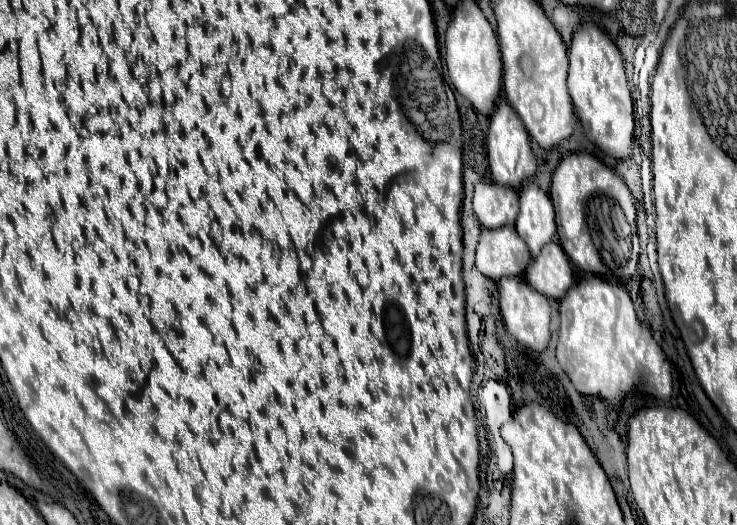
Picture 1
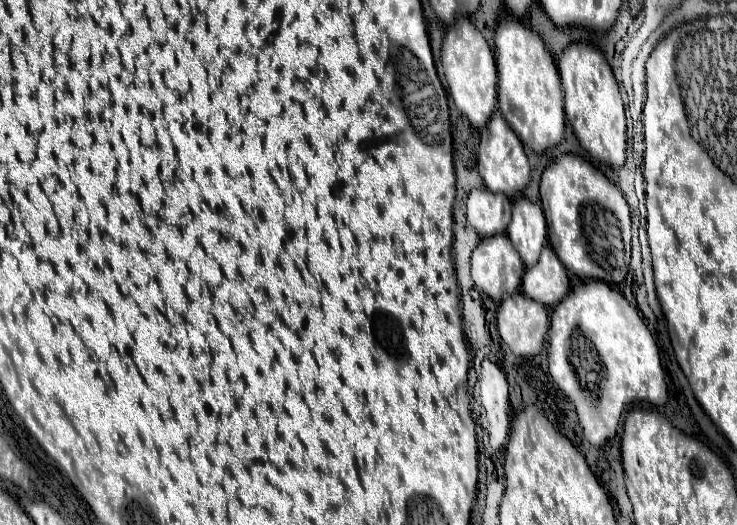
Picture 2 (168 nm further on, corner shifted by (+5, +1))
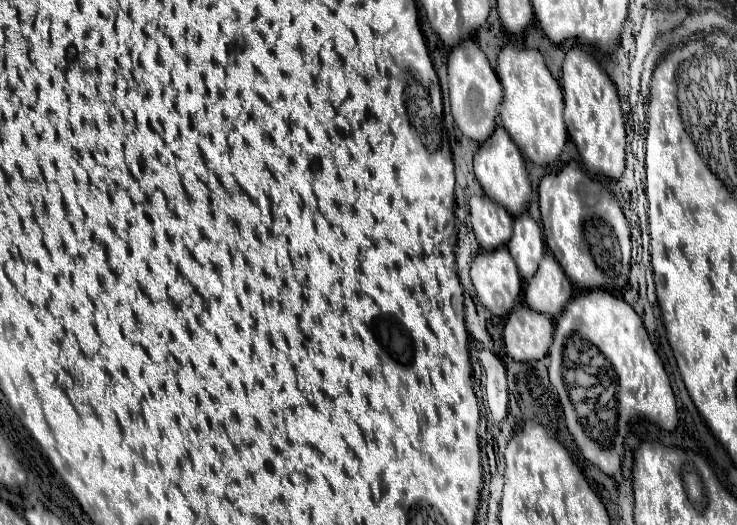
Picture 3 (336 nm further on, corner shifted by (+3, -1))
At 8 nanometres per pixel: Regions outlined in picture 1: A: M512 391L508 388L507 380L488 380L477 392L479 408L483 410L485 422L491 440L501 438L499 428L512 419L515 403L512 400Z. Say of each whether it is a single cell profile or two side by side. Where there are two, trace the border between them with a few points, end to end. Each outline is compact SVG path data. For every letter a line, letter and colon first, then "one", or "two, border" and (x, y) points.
A: one

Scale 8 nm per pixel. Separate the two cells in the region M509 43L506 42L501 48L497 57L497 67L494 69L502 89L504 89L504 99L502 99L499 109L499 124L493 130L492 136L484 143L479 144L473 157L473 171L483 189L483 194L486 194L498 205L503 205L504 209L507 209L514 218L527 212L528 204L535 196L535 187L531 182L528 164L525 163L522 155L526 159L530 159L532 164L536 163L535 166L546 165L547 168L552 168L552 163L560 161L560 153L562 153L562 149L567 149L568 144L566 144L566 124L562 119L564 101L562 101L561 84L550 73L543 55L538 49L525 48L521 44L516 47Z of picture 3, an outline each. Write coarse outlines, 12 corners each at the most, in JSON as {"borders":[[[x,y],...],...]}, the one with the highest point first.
{"borders":[[[506,42],[499,125],[535,166],[566,144],[561,84],[536,48]],[[498,124],[479,144],[474,175],[513,218],[535,196],[528,164]]]}

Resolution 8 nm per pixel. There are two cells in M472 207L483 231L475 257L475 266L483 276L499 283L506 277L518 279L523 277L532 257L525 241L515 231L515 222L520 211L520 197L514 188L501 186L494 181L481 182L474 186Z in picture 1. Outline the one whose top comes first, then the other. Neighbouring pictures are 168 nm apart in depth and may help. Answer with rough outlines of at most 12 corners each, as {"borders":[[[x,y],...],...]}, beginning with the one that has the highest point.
{"borders":[[[492,180],[474,186],[483,229],[514,226],[520,197]],[[514,226],[484,228],[475,266],[499,283],[532,257]]]}

